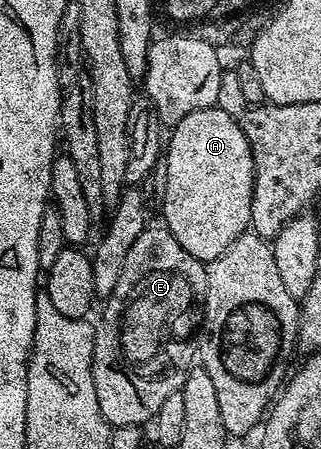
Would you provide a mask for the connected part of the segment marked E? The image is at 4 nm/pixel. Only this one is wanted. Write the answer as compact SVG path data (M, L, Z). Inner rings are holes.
M146 225L145 231L131 244L131 252L127 252L127 261L123 264L123 272L119 276L119 284L115 284L115 292L111 292L109 298L104 299L101 310L101 323L95 326L95 344L93 345L93 379L95 380L95 396L99 400L99 412L109 421L110 427L115 426L139 426L144 427L152 423L155 412L159 412L159 407L163 405L163 400L171 396L171 392L180 390L187 380L187 372L192 370L195 359L199 354L199 331L201 321L205 319L205 289L207 288L207 276L205 271L206 263L195 260L187 252L183 252L183 244L171 236L171 232L166 230L164 225Z

